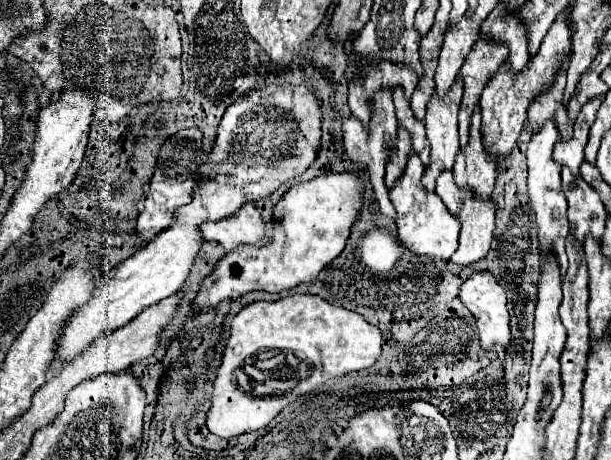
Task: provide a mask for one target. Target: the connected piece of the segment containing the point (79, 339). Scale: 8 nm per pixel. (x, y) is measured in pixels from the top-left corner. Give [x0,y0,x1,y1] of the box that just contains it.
[56,82,320,360]

